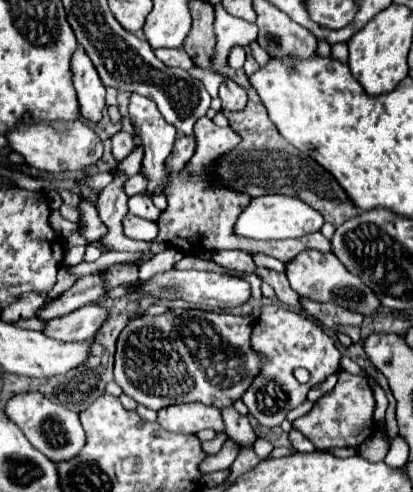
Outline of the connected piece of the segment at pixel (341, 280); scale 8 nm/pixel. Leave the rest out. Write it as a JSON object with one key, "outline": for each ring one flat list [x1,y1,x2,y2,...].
{"outline":[[316,250,300,252,288,266,286,276,290,280,290,286,300,296,310,296,310,300,322,300,330,304,338,304,342,308,350,308,350,312,358,312,362,316,372,316,380,308,380,300,374,296,374,292,362,284,362,280,346,270,346,266,330,252,322,254]]}

